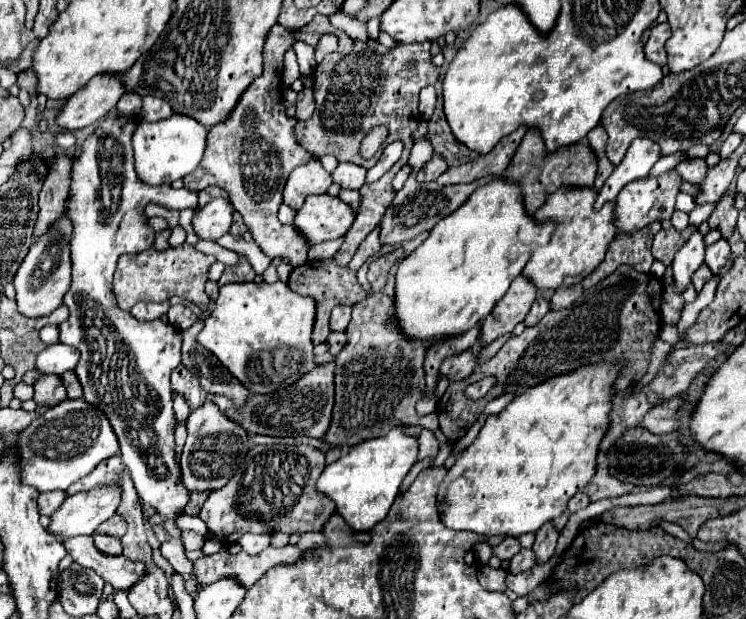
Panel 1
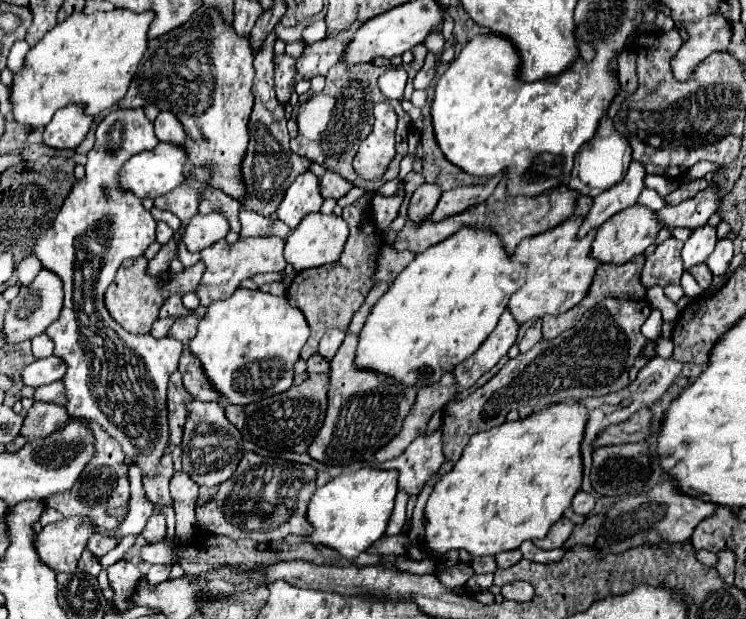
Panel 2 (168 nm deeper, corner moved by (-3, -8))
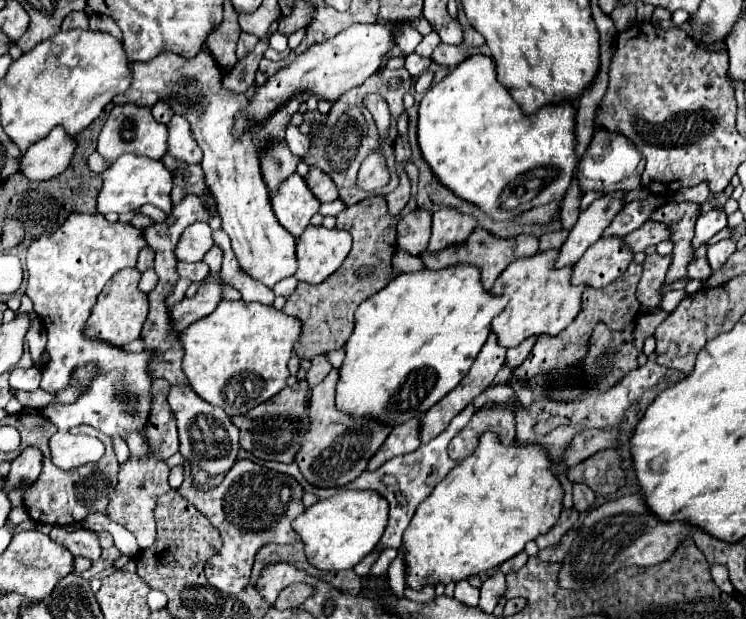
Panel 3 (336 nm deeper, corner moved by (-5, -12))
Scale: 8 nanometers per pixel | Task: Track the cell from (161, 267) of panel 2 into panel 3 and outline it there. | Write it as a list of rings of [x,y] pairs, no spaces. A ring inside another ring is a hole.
[[[149,268],[149,270],[145,270],[145,272],[143,272],[143,276],[141,276],[139,290],[141,290],[141,292],[145,292],[145,294],[149,294],[155,286],[157,286],[157,276],[155,276],[155,270],[153,270],[153,268]]]

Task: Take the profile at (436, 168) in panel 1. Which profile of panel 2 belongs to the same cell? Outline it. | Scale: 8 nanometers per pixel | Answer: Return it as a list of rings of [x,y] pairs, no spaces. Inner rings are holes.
[[[423,184],[415,190],[415,194],[411,196],[411,204],[409,204],[409,212],[407,212],[407,218],[415,224],[421,224],[423,220],[427,220],[435,206],[437,206],[437,200],[441,198],[441,188],[433,186],[433,184]]]

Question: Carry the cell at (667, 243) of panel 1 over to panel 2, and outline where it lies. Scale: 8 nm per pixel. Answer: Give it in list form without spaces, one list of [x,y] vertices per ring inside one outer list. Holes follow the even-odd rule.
[[[667,238],[663,244],[659,244],[655,252],[647,258],[641,270],[641,284],[645,288],[651,288],[651,286],[665,288],[669,284],[679,284],[683,274],[681,248],[683,248],[683,242],[675,238]],[[675,270],[679,270],[679,280],[675,278]]]

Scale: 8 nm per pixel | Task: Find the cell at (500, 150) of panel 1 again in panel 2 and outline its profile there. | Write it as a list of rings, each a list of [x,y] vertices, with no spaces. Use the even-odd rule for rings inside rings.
[[[495,176],[493,180],[489,180],[487,184],[483,186],[469,186],[469,188],[455,188],[455,190],[449,190],[449,192],[443,192],[435,212],[433,212],[433,222],[439,222],[443,218],[449,218],[449,216],[455,216],[455,214],[461,214],[465,210],[469,210],[471,206],[475,204],[481,204],[485,202],[495,186],[499,184],[501,176]]]

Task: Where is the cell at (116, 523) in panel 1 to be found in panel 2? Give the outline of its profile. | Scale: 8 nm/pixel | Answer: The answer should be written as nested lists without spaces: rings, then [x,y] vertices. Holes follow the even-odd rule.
[[[93,534],[89,540],[87,540],[87,550],[95,556],[95,558],[101,558],[103,554],[107,554],[109,550],[113,550],[117,546],[117,540],[115,538],[107,538],[107,536],[101,536],[101,534]]]

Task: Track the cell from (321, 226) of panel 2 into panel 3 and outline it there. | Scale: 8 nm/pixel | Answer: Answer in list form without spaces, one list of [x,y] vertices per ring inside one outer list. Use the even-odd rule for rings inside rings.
[[[309,224],[297,238],[297,272],[295,278],[319,284],[331,276],[351,250],[351,234],[345,230],[327,230]]]

